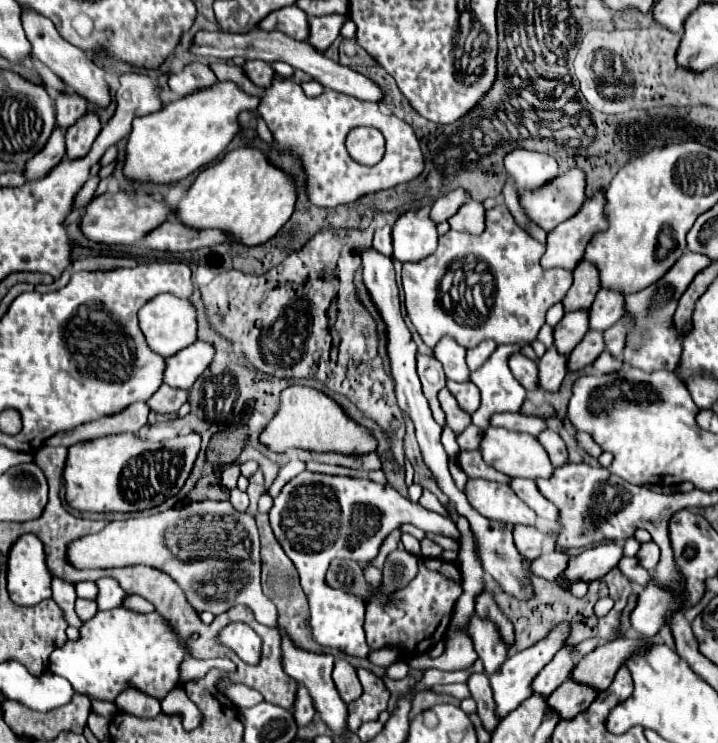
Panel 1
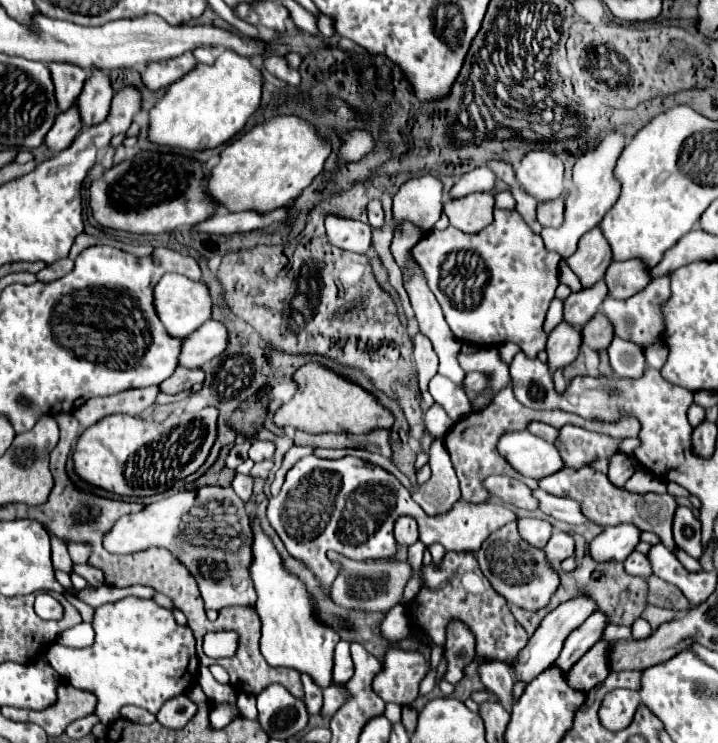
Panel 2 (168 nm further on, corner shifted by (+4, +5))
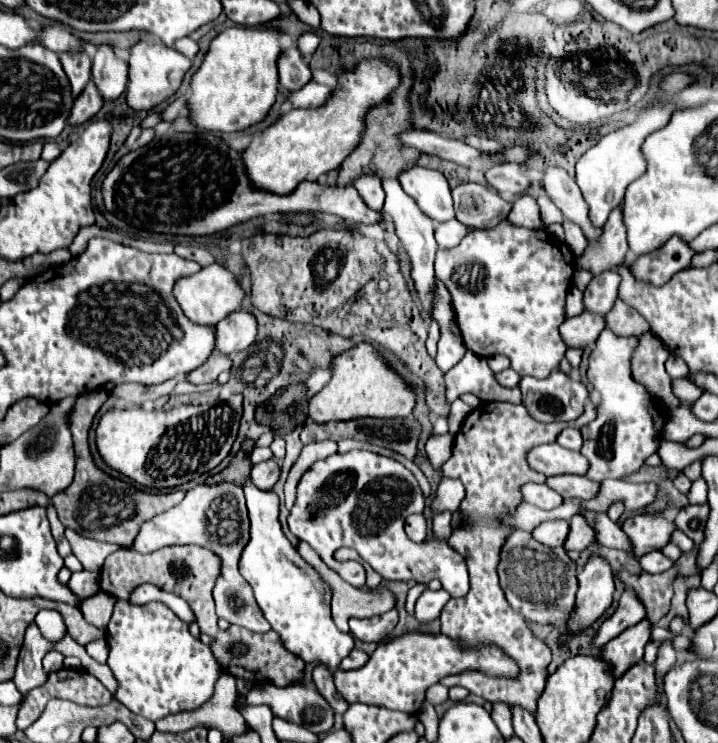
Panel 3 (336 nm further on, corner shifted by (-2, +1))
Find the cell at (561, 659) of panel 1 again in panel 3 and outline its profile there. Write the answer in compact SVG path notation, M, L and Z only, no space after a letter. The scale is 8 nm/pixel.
M624 591L622 597L620 597L620 603L618 603L618 609L606 619L602 621L602 625L596 629L594 633L594 639L592 639L592 649L596 649L596 655L598 651L608 643L612 641L614 637L618 637L622 631L626 631L628 627L640 623L644 619L646 611L642 607L642 603L638 603L636 595L632 595L632 591Z

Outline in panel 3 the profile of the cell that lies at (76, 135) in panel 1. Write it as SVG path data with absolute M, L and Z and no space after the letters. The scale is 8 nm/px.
M100 45L98 47L98 51L96 51L94 59L92 59L92 81L94 81L98 93L102 95L104 101L116 101L122 95L122 91L126 89L128 65L120 57L116 57L116 53L114 53L114 49L110 45Z

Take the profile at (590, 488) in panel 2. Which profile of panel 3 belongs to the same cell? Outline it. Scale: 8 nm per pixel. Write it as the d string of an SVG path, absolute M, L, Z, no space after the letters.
M560 475L548 477L546 485L560 493L564 499L594 499L600 493L600 483L590 481L584 475Z

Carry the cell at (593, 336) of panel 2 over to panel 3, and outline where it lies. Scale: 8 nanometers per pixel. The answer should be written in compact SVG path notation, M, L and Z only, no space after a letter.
M616 299L612 311L606 315L606 329L610 329L614 335L620 337L630 337L630 335L638 337L650 331L646 319L638 311L632 311L632 307L628 307L622 299Z

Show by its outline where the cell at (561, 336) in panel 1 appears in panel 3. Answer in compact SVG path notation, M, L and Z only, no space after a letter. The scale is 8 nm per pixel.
M604 271L596 275L584 291L582 299L584 311L606 315L618 297L618 285L620 285L620 275L616 271Z

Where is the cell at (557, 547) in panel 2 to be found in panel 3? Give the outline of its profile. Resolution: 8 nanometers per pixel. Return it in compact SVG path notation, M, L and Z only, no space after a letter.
M574 515L568 521L568 525L570 525L570 533L564 541L566 551L584 551L588 545L592 545L594 535L592 535L592 529L588 527L588 523L584 523L584 519Z

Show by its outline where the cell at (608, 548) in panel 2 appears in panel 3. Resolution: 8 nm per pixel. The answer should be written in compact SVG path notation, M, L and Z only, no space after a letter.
M638 513L622 523L622 531L630 539L632 555L640 559L642 555L658 551L668 543L670 533L674 531L674 523L666 521L662 515Z

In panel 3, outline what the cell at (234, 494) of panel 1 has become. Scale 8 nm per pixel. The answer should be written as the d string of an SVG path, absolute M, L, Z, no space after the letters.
M274 461L258 463L252 467L252 473L250 473L250 481L262 491L272 489L274 483L278 481L278 477L280 477L280 467Z

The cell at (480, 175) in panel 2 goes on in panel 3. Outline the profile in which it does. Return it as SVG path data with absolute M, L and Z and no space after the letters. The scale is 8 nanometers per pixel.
M500 163L490 167L486 173L486 183L496 189L500 195L520 195L528 187L528 179L520 175L514 163Z

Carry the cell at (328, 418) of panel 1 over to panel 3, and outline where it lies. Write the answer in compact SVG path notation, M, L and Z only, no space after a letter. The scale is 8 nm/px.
M360 343L354 349L334 357L330 361L330 371L332 371L330 383L308 401L308 419L316 423L352 421L362 417L396 419L408 417L414 409L416 395L398 375L394 375L384 365L382 357L368 343Z

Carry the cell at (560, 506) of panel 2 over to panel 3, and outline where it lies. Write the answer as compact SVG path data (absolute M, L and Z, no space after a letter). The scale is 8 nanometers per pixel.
M582 509L578 515L584 517L586 523L594 529L596 541L600 545L608 545L608 547L614 547L614 549L630 551L628 537L624 535L624 531L620 529L618 523L610 521L610 517L606 513L596 513L596 511L590 511L590 509Z

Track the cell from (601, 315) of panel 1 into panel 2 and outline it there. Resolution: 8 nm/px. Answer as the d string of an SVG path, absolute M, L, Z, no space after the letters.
M638 259L610 263L604 279L608 283L610 295L616 299L628 299L628 297L636 295L652 281L650 271L646 271L646 267L642 267L642 263L638 263Z

